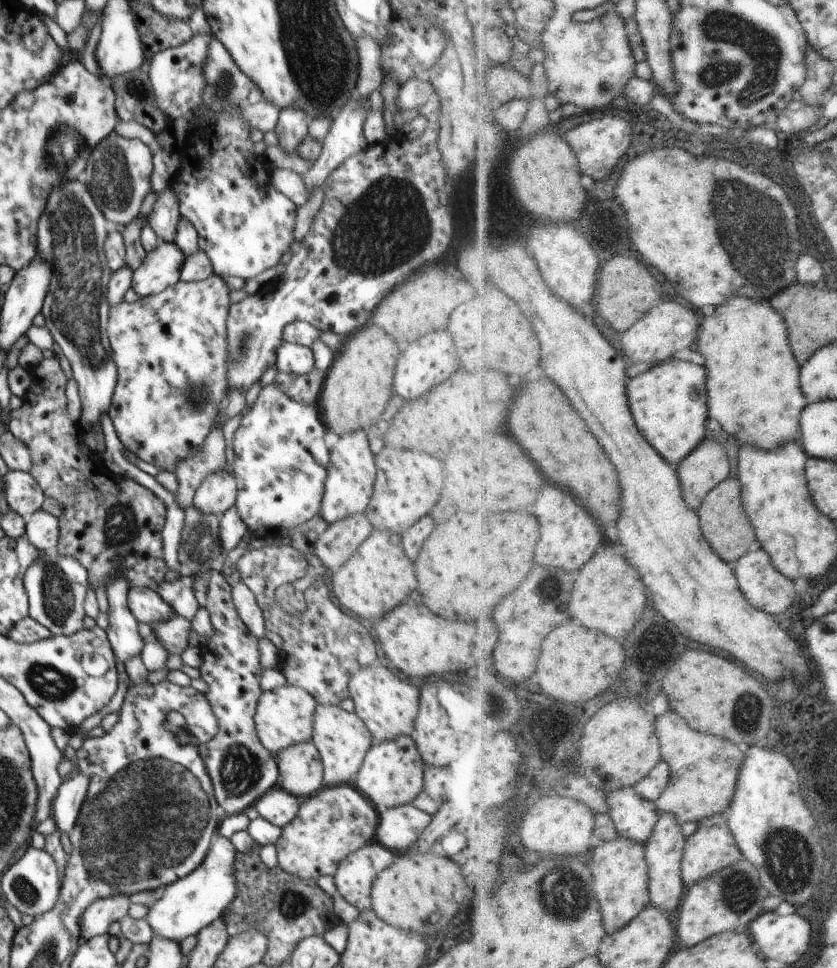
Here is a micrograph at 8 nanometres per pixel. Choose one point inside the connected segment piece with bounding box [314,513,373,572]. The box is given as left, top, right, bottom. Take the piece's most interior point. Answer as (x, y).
(338, 543)

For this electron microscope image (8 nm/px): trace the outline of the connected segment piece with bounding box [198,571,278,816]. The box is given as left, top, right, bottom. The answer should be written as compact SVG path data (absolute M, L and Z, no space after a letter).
M211 571L207 578L208 598L206 598L205 610L208 612L213 634L206 643L203 644L201 654L202 665L200 666L200 679L208 684L208 690L203 696L210 704L213 716L218 722L218 733L207 743L200 744L206 746L206 758L202 756L202 750L198 746L200 756L205 762L206 770L211 778L217 803L222 806L228 816L245 812L249 807L260 800L268 790L277 786L278 764L275 757L268 752L258 739L253 717L255 709L260 699L262 690L260 687L261 659L258 649L257 638L254 637L244 622L238 617L231 598L231 587L224 579L221 572Z

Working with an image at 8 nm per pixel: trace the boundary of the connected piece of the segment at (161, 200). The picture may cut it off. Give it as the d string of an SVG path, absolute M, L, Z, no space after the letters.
M169 187L158 194L147 224L156 232L158 239L173 241L180 216L178 196L174 188Z

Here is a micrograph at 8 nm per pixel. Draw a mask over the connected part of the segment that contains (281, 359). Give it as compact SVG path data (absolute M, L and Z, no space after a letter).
M283 341L277 349L275 365L282 373L307 374L314 369L313 352L311 348Z

